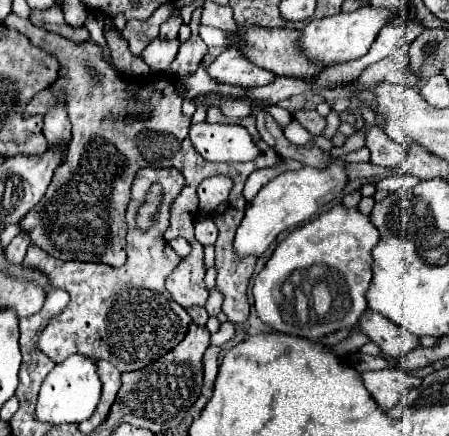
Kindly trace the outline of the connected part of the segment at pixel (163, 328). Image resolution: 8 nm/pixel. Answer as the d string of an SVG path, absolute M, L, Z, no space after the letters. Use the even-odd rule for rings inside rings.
M141 169L135 177L133 183L133 191L131 191L131 203L127 207L127 237L129 245L127 245L127 263L123 267L109 267L103 263L77 263L77 261L59 261L55 257L49 257L49 253L41 251L39 247L29 247L23 267L31 267L31 269L39 269L47 279L49 285L53 285L55 289L63 289L71 295L69 305L49 321L49 325L45 327L45 331L39 335L37 347L55 363L65 361L69 355L85 355L85 357L93 357L95 361L99 359L107 359L109 363L113 363L121 373L125 371L137 371L143 369L145 365L157 361L161 355L165 355L167 351L171 351L175 345L179 345L189 329L191 317L189 313L173 301L173 297L167 293L165 289L165 279L171 275L171 271L183 261L163 239L165 229L169 227L169 205L171 201L177 197L177 193L183 189L183 175L177 169ZM153 183L161 185L161 203L159 203L159 211L155 215L153 225L147 231L141 231L135 223L137 211L139 207L145 203L145 197L149 193L149 187Z

